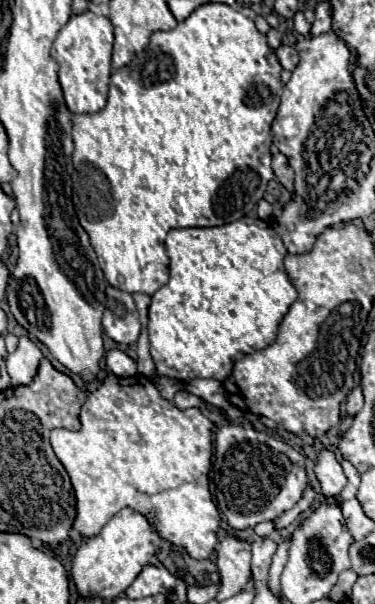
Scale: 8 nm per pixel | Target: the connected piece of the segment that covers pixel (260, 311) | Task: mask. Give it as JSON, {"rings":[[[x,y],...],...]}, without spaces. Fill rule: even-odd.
{"rings":[[[237,219],[233,223],[225,223],[219,227],[185,227],[185,229],[171,229],[167,233],[165,239],[165,247],[167,247],[167,255],[171,259],[169,263],[169,281],[167,285],[163,285],[159,291],[153,293],[151,297],[151,305],[149,305],[149,323],[147,323],[147,331],[149,331],[149,343],[151,343],[151,357],[157,365],[157,373],[165,375],[165,377],[173,377],[181,383],[187,383],[191,379],[217,379],[217,381],[225,381],[231,375],[231,369],[235,365],[235,361],[239,361],[243,355],[255,353],[265,349],[267,345],[273,343],[273,337],[277,337],[277,325],[281,323],[281,319],[285,317],[289,305],[297,299],[297,291],[293,289],[293,285],[287,279],[287,273],[283,269],[283,257],[287,255],[287,249],[283,245],[283,241],[277,237],[277,233],[273,229],[269,229],[267,225],[261,223],[259,225],[249,225],[245,223],[245,219]]]}

